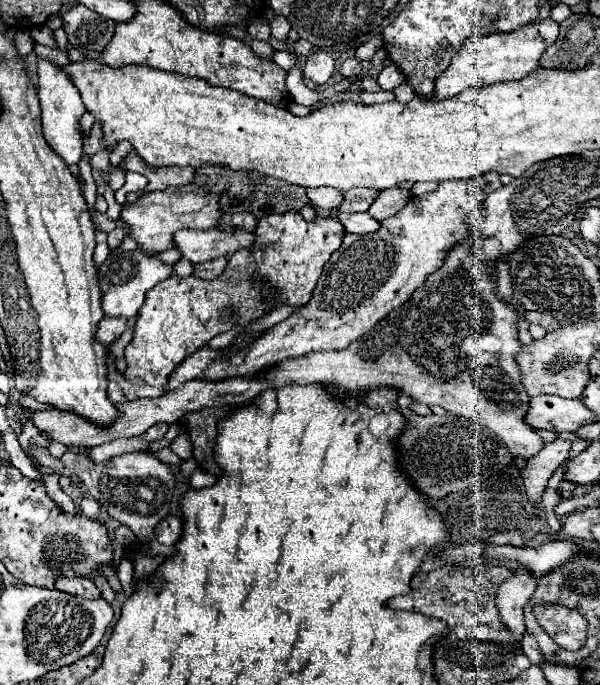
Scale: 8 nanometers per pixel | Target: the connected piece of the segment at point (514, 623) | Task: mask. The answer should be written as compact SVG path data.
M516 566L512 572L512 578L504 580L496 592L496 606L498 606L500 618L506 624L506 628L514 634L516 640L522 640L526 632L522 610L530 600L530 596L534 594L536 584L538 584L538 578L532 578L528 570L520 570L520 566Z

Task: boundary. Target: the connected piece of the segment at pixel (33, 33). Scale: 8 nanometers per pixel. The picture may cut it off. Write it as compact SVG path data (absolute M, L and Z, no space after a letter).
M44 24L44 26L34 26L34 28L30 28L28 30L28 34L30 34L30 38L36 42L36 44L42 44L42 46L56 46L56 42L54 42L54 38L52 38L52 30Z

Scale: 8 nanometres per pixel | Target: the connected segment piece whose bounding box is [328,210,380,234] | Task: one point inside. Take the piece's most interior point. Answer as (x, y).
(363, 223)

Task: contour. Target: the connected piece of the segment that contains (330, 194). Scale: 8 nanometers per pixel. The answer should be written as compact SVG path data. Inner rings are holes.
M322 186L322 188L308 188L308 198L310 198L310 202L318 210L334 210L344 200L344 196L342 196L340 190L326 188L326 186Z

